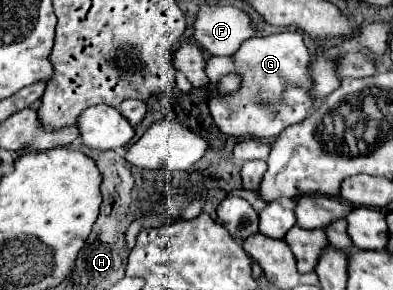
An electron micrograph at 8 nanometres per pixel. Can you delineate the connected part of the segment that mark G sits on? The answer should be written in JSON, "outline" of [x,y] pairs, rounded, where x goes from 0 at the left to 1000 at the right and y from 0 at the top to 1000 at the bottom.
{"outline":[[[766,103],[690,117],[674,131],[634,131],[593,193],[537,193],[527,214],[537,290],[547,290],[557,262],[578,248],[608,248],[618,262],[618,290],[603,317],[583,331],[542,324],[532,338],[532,379],[552,441],[598,476],[679,483],[705,476],[730,434],[771,421],[771,407],[781,407],[786,379],[802,366],[781,324],[791,303],[786,214],[791,186],[776,159],[776,117]]]}

